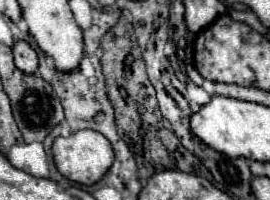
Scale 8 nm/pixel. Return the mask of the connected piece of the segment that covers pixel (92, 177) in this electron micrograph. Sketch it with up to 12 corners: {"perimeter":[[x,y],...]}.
{"perimeter":[[92,129],[56,137],[58,171],[96,183],[114,163],[110,141]]}

